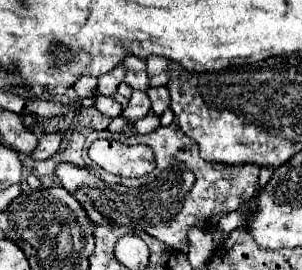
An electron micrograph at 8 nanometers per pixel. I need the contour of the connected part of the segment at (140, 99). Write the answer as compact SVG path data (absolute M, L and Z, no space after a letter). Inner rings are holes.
M133 90L131 100L129 100L129 106L123 110L123 116L129 120L129 124L133 124L137 118L149 114L149 108L151 108L151 100L149 100L147 92Z

